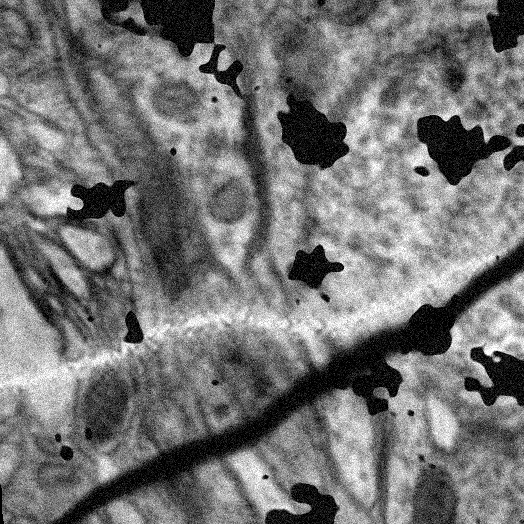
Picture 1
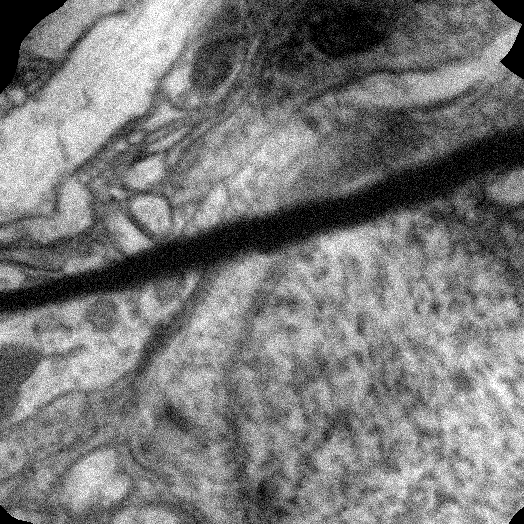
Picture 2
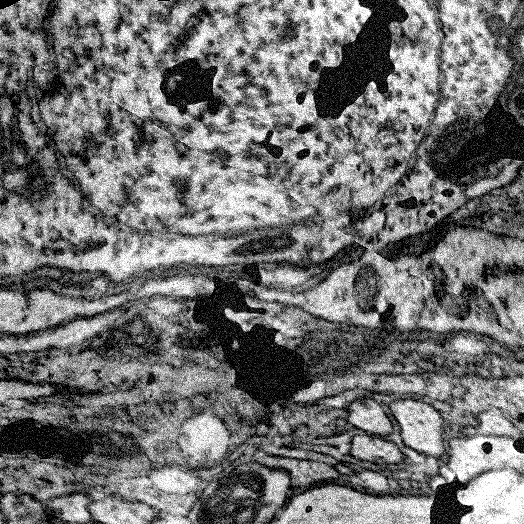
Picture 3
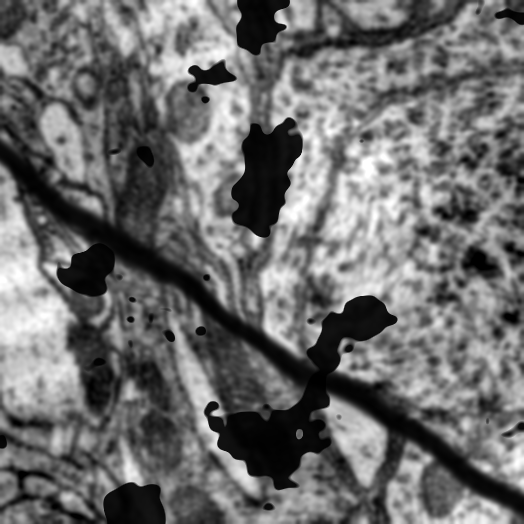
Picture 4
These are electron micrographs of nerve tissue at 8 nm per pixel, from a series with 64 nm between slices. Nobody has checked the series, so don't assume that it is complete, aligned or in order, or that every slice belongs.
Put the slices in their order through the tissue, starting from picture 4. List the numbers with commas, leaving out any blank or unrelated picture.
4, 2, 1, 3

